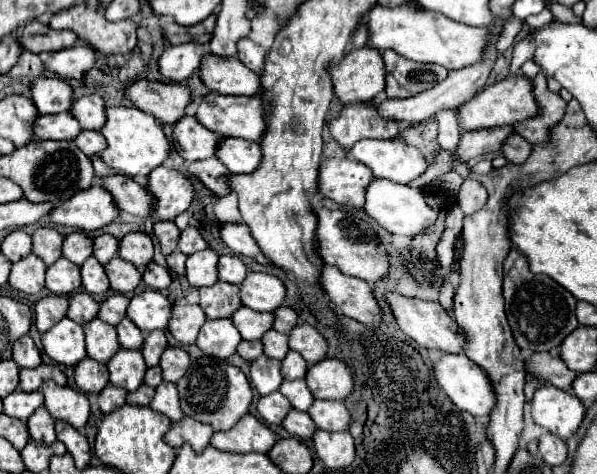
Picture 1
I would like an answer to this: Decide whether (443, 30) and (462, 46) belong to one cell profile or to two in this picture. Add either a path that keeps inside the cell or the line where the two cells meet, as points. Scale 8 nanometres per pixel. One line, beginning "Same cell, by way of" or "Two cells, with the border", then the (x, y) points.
Same cell, by way of (458, 32)

